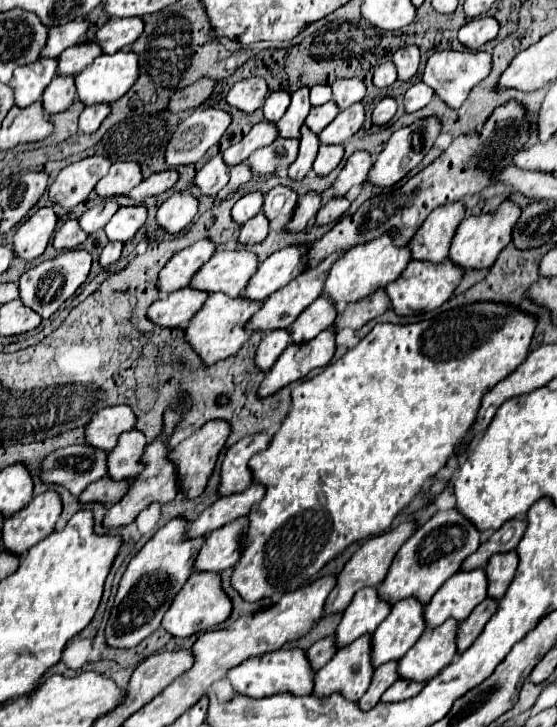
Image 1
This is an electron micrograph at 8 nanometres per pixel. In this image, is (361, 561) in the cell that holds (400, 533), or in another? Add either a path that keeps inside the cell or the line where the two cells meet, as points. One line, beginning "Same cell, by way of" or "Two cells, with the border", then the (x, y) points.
Same cell, by way of (381, 554)

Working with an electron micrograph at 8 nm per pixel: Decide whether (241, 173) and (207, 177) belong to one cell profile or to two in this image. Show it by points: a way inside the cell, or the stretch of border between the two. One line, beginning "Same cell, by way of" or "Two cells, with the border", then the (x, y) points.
Two cells, with the border (215, 197), (218, 195), (218, 192), (220, 192), (220, 190), (222, 190), (222, 188), (224, 188), (226, 184), (228, 184), (229, 167)

